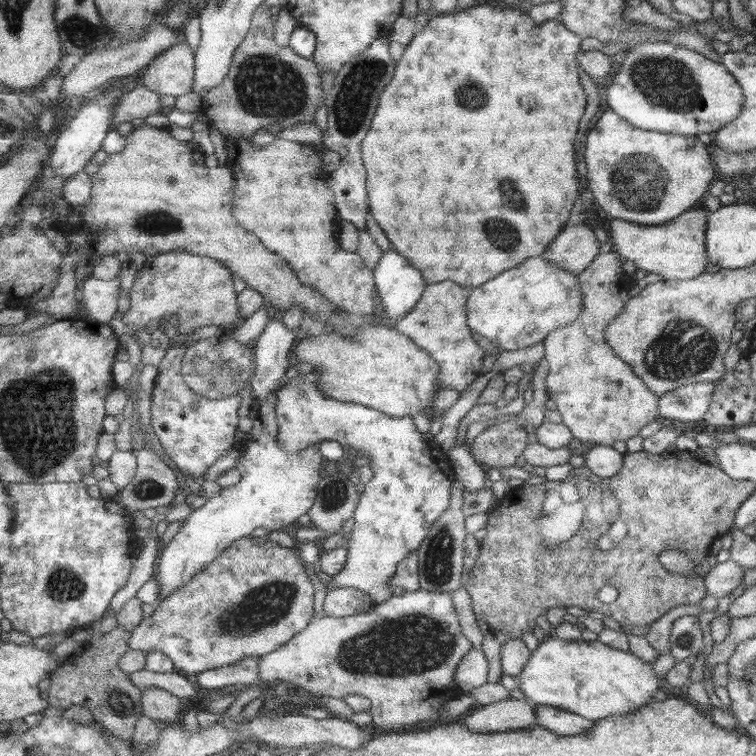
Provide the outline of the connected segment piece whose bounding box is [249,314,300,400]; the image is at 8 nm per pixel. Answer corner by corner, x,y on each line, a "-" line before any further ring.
274,314
264,331
253,344
255,371
250,378
251,396
266,399
270,391
278,389
280,379
290,368
290,348
300,332
284,325
280,315

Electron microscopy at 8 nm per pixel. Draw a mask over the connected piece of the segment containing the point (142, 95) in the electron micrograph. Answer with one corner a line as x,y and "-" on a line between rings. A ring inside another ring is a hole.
139,84
132,92
125,92
116,106
114,106
114,118
110,122
110,128
117,128
121,122
131,122
134,118
146,118
158,110
165,109
160,103
160,95

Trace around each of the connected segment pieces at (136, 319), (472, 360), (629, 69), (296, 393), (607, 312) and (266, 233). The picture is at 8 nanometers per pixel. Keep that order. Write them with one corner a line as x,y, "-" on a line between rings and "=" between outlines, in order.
172,250
166,253
159,253
154,257
150,257
144,264
142,268
142,276
133,282
133,287
130,292
130,308
126,310
126,314
123,316
123,322
128,326
128,324
132,324
132,326
138,326
138,328
142,328
142,326
146,326
150,320
158,320
158,318
164,318
166,314
172,314
172,316
176,316
176,319
173,320
174,324
176,324
178,332
180,334
184,334
184,336
191,336
194,330
197,328
202,328
203,326
222,326
222,324
235,324
242,323
239,322
240,319
240,309
238,308
237,303
237,294
234,290
234,276
230,274
230,270
228,268
224,268
222,264
220,264
219,260
214,258
210,258
207,256
202,256
199,254
190,254
190,252
186,252
184,250
=
454,281
427,284
416,306
394,324
400,334
411,338
440,366
438,389
461,393
483,375
484,350
472,338
466,322
466,303
470,292
469,288
463,288
=
662,41
641,42
625,52
623,58
617,61
613,78
609,79
605,90
609,109
614,110
628,124
644,130
686,136
703,132
713,134
718,128
726,125
726,122
738,117
744,101
739,83
735,82
722,63
709,60
694,50
=
303,370
277,392
278,402
275,409
278,443
288,453
294,453
312,443
334,441
342,445
346,454
355,449
371,459
369,465
374,475
364,484
358,507
355,509
354,528
350,532
352,536
346,542
348,557
345,568
333,577
331,583
326,584
326,588
354,587
368,593
374,604
382,603
393,595
392,587
387,583
396,573
397,565
407,558
410,552
417,552
420,549
433,523
449,508
452,481
456,479
455,472
446,452
422,438
411,416
391,417
361,404
330,398
318,388
318,377
318,372
=
614,252
599,254
594,257
584,271
577,274
582,311
572,323
550,331
544,339
545,358
549,362
546,375
547,394
556,403
562,422
570,429
573,438
580,442
596,442
598,445
612,446
616,440
626,442
638,435
643,426
659,419
658,396
634,374
630,365
614,354
613,349
604,338
608,323
624,309
629,295
624,291
624,270
622,259
=
278,136
271,144
260,148
249,139
226,138
223,144
228,160
226,167
234,174
232,214
238,224
256,234
270,252
282,256
302,284
317,291
336,308
357,315
373,312
374,297
377,296
374,273
363,264
363,258
357,252
344,250
339,243
341,218
334,204
334,191
328,187
331,173
322,169
321,152
310,148
308,144
284,140

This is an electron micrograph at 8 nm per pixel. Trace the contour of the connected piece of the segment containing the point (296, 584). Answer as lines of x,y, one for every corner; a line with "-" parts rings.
250,536
240,538
232,545
226,548
219,556
198,574
194,574
184,586
178,587
168,597
157,602
156,610
150,616
143,618
136,629
132,630
132,637
129,641
130,650
144,650
162,652
173,662
177,672
185,674
188,677
195,677
196,674
220,666
232,666
244,658
261,657
263,654
268,654
277,650
280,646
286,645
296,634
301,633
306,629
306,625
313,619
314,615
314,586
308,578
304,570
303,560
298,556
296,548
284,548
272,542
266,544
254,544
254,540

